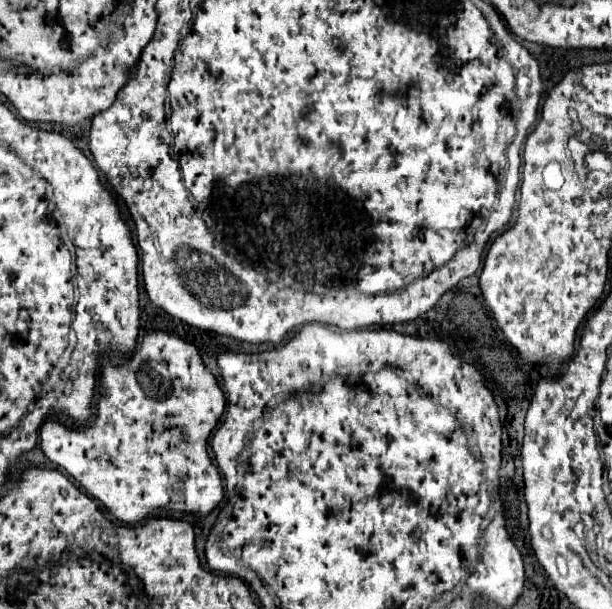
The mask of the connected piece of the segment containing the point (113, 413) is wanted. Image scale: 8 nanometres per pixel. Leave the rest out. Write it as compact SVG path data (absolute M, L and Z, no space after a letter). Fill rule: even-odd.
M152 330L129 362L123 366L103 366L97 414L89 426L77 430L51 418L41 428L41 448L45 456L65 468L89 496L99 500L117 520L129 526L157 516L157 510L207 516L225 496L219 470L207 456L207 438L217 426L223 408L223 390L217 378L203 366L199 350L163 330Z

